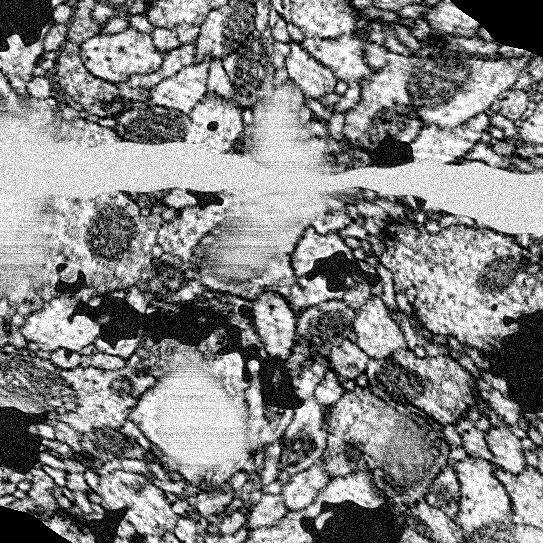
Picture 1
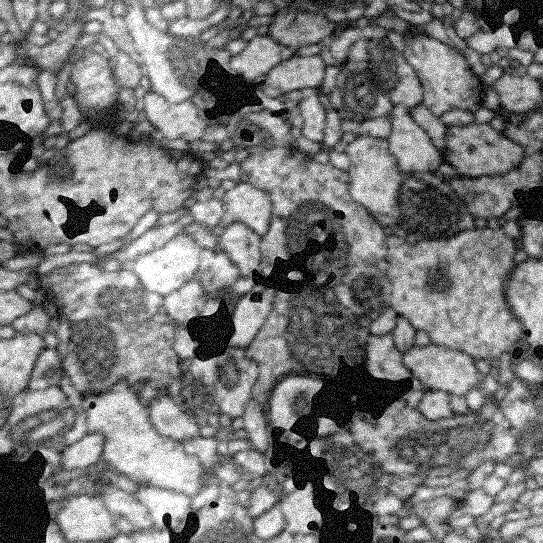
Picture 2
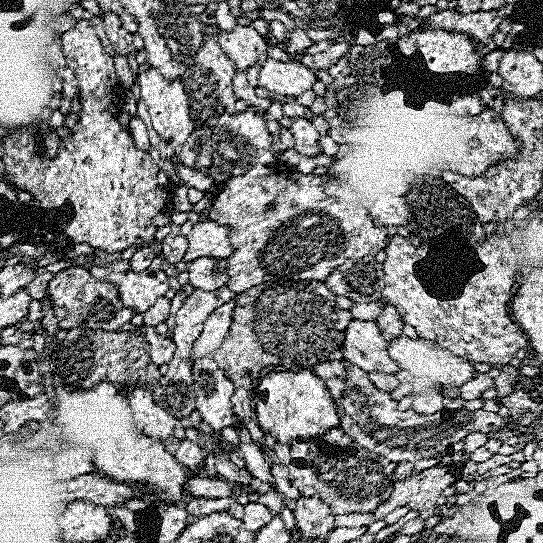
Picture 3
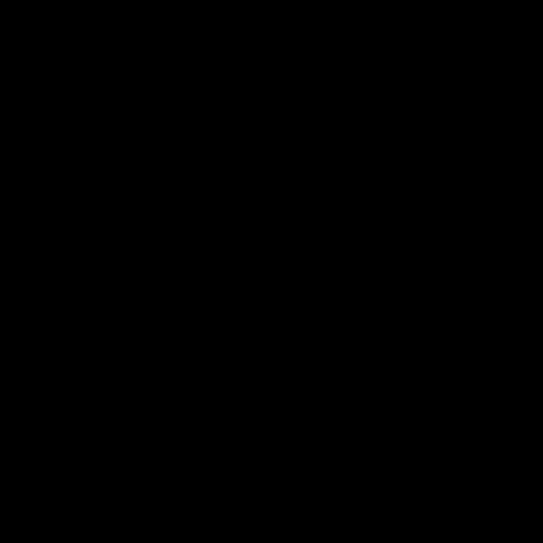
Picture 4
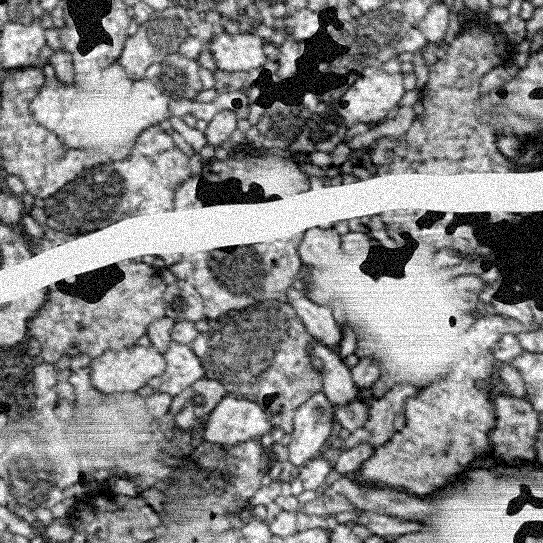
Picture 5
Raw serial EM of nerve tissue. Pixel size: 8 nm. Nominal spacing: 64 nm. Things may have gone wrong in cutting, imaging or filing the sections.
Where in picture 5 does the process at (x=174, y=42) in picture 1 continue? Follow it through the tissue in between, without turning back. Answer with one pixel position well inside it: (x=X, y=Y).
(x=63, y=65)

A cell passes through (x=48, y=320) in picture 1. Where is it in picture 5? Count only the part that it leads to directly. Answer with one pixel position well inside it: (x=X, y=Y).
(x=128, y=370)

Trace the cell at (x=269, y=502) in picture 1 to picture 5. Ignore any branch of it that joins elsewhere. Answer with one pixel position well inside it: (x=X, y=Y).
(x=348, y=462)

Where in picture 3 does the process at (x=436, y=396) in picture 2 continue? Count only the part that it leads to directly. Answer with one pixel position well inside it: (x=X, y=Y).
(x=429, y=401)

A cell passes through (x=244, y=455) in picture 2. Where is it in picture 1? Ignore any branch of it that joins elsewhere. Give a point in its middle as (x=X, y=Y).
(x=208, y=504)

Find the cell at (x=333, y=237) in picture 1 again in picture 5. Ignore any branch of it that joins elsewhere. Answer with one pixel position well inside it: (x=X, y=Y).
(x=322, y=248)

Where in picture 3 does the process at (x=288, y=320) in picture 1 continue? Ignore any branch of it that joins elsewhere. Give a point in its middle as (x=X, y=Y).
(x=216, y=327)

